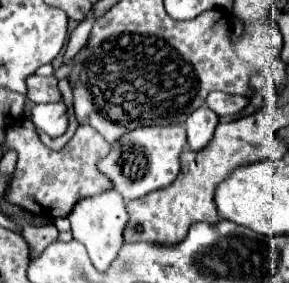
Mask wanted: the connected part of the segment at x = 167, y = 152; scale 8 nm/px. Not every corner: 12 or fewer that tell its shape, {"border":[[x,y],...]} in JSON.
{"border":[[184,125],[120,137],[98,169],[132,201],[172,185]]}

